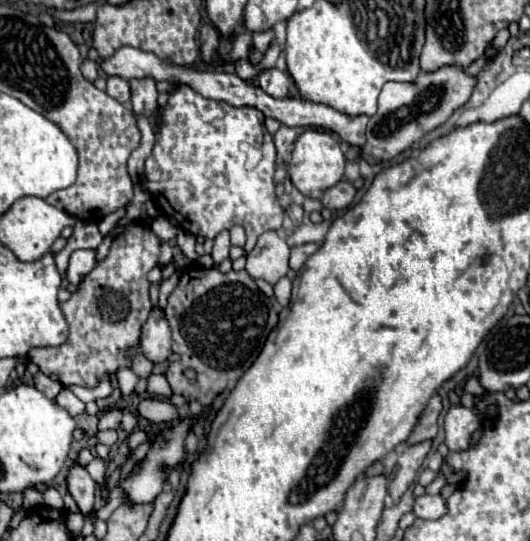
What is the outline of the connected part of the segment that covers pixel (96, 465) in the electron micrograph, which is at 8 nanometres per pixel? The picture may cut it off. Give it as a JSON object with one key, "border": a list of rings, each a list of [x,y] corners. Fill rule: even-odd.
{"border":[[[95,457],[95,459],[87,465],[87,471],[89,471],[89,475],[95,479],[95,483],[101,485],[101,489],[103,489],[103,501],[107,501],[107,493],[105,493],[105,463],[103,463],[99,457]]]}

